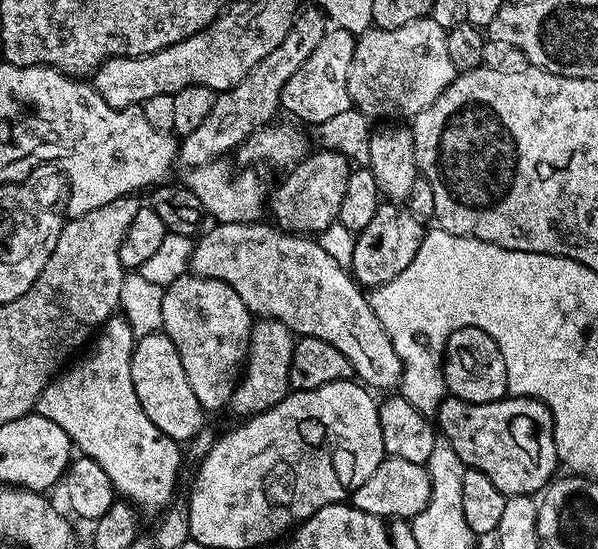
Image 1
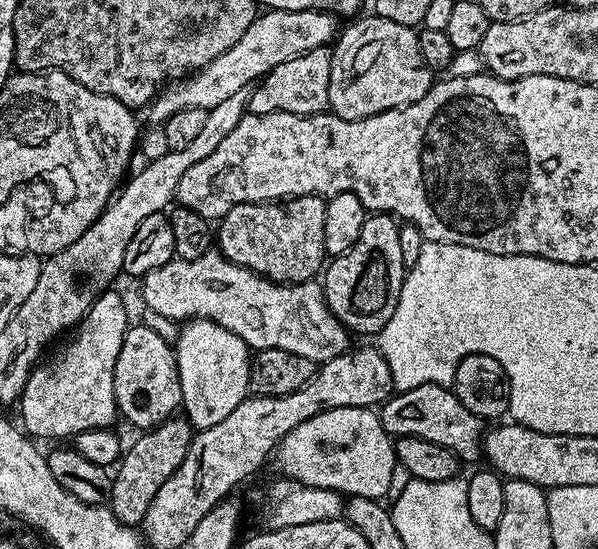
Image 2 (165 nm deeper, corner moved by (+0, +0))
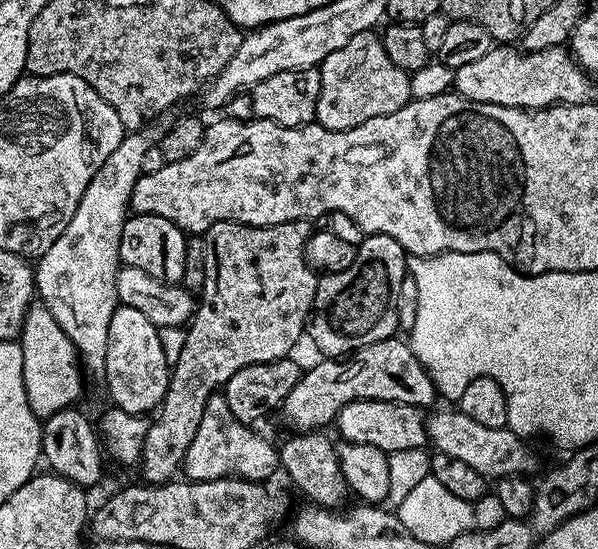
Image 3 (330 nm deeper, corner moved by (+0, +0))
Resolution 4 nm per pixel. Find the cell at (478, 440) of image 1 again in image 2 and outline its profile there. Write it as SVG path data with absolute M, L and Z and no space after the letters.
M423 384L414 390L396 392L384 401L378 415L389 436L417 436L443 448L451 448L461 461L481 459L482 441L486 431L485 421L470 414L456 397L451 387L442 384Z

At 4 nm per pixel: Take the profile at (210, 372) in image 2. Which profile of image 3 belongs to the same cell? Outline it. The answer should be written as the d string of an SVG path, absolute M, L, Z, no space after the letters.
M223 395L212 396L207 408L198 422L198 434L194 434L194 442L190 442L190 450L186 450L186 458L182 472L189 481L197 480L255 480L271 481L271 476L278 472L278 452L268 445L264 436L256 433L255 427L238 422L234 414L230 414Z

